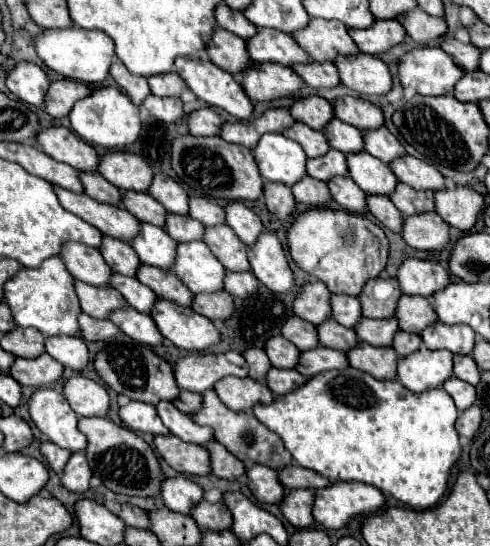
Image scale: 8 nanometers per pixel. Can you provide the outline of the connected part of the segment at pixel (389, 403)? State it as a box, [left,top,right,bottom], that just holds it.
[254,368,460,510]

